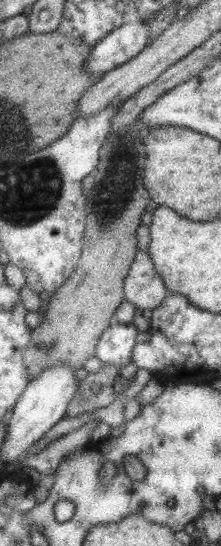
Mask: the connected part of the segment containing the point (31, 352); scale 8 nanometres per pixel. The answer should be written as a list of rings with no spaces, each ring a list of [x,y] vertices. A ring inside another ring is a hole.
[[[137,117],[136,122],[123,129],[125,133],[111,133],[101,143],[93,187],[86,198],[81,257],[70,278],[51,294],[43,318],[24,347],[23,363],[29,378],[57,363],[83,367],[87,358],[94,357],[100,335],[110,326],[115,309],[124,299],[123,281],[137,252],[136,229],[150,202],[143,183],[145,147],[141,140],[151,127]]]

